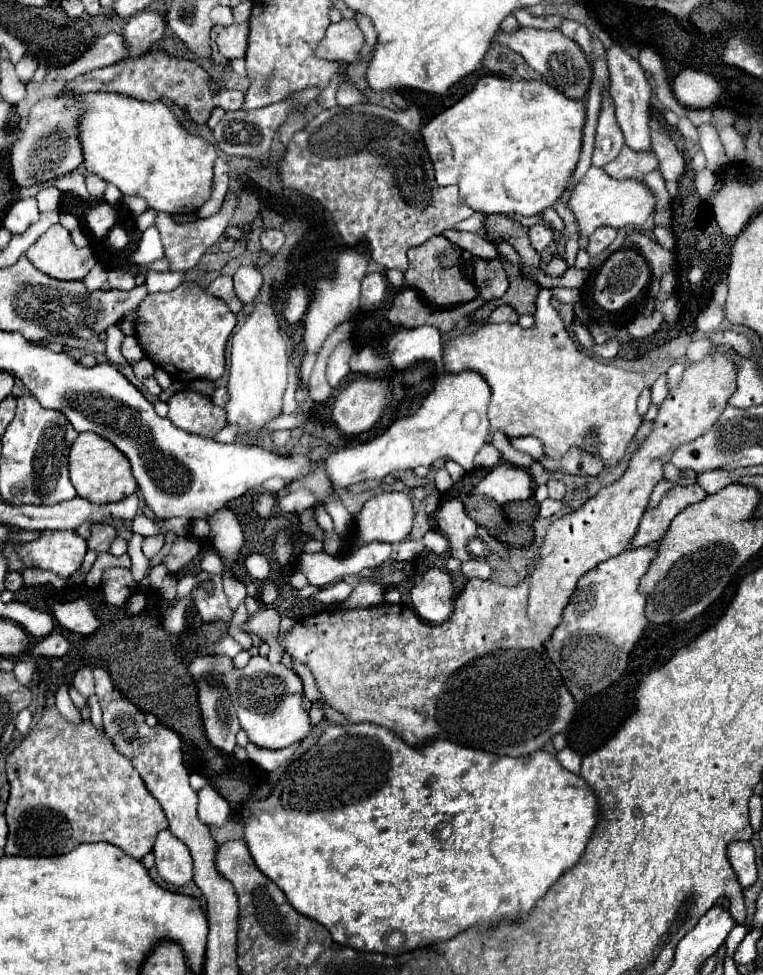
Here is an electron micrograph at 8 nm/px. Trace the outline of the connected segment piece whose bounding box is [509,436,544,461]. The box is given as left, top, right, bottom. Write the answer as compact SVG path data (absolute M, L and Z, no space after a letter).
M520 437L520 439L509 440L509 443L514 449L518 449L518 451L526 451L526 453L530 453L536 461L544 455L542 443L540 443L540 441L538 441L535 437Z

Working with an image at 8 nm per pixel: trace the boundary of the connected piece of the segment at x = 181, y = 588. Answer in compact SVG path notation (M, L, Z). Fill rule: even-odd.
M188 573L186 576L178 579L177 595L174 597L173 602L177 603L178 601L188 596L191 593L192 589L195 587L196 583L198 583L196 575L191 573Z

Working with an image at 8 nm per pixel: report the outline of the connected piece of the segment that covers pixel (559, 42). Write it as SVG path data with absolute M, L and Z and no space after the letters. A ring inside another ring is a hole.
M518 27L512 33L500 29L492 37L492 43L498 43L502 47L508 47L508 49L520 53L526 59L526 63L542 75L542 79L546 79L552 87L562 91L566 97L570 97L570 99L586 97L590 81L592 81L592 69L586 61L586 55L582 55L582 51L580 51L580 45L574 45L574 41L566 39L562 33L558 33L558 29L542 31L542 29L532 29L532 27Z

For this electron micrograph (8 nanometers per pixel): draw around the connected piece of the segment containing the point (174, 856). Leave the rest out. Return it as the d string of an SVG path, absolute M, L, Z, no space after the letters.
M168 829L156 835L154 855L156 855L156 869L166 883L174 887L182 887L184 883L192 881L194 871L192 871L190 851Z

